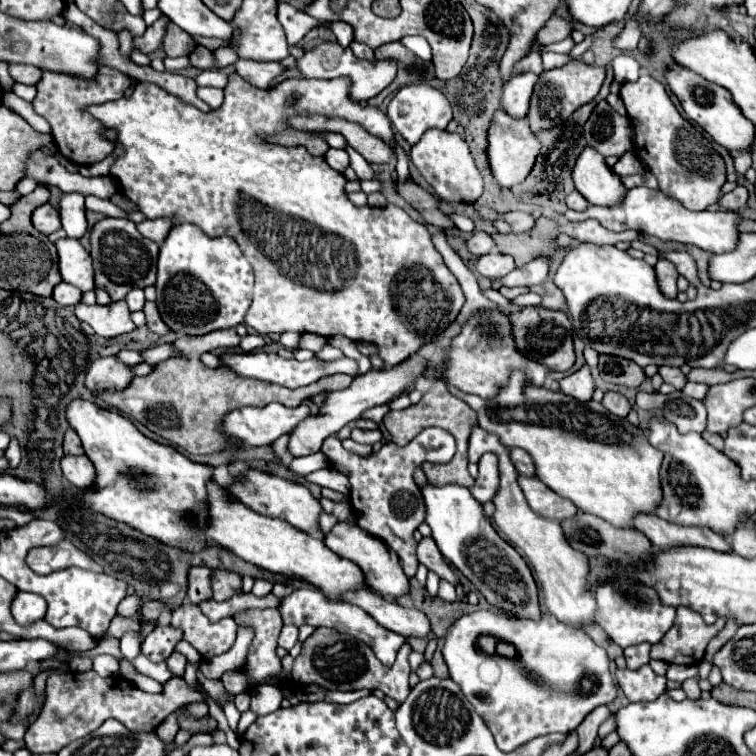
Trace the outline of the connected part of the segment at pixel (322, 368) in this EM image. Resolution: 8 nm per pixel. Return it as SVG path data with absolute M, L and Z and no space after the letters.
M224 352L220 354L220 364L224 368L234 370L238 376L246 376L246 378L256 378L256 380L264 380L264 382L272 382L278 386L286 386L286 388L300 388L300 386L308 386L316 380L320 380L326 374L336 374L336 372L344 372L348 376L356 376L358 374L358 362L352 358L342 358L336 362L324 362L320 364L316 358L306 360L306 362L298 362L298 360L286 360L280 358L276 352L244 352L244 354L232 354L232 352Z

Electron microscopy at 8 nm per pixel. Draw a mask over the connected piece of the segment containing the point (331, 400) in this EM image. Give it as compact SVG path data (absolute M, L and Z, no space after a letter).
M412 354L410 358L406 358L404 362L396 364L396 366L390 366L390 368L384 368L384 370L370 370L362 376L356 376L352 386L346 388L346 390L338 390L338 392L330 392L326 402L324 402L324 408L320 408L320 414L314 418L306 418L302 420L290 434L290 454L292 456L306 456L306 454L314 454L320 450L324 438L336 434L342 426L346 426L348 422L352 420L358 420L368 408L374 408L378 404L388 404L392 402L394 398L398 398L400 394L404 394L410 386L416 384L418 378L422 378L428 370L428 360L422 358L420 354Z

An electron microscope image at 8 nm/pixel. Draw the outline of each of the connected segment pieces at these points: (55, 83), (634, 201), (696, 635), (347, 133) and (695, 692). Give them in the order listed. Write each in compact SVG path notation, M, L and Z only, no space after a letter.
M100 66L96 76L92 76L92 78L46 70L42 74L42 80L36 84L38 94L32 104L34 104L34 110L40 116L44 116L48 120L48 124L52 126L52 138L58 146L58 152L66 160L70 160L78 166L90 166L90 164L104 160L112 152L114 142L104 136L106 126L102 126L96 118L92 118L92 114L86 110L86 106L108 102L108 100L118 100L124 96L124 90L130 88L132 84L136 84L136 82L130 76L118 72L110 66Z
M640 186L640 188L628 190L626 196L624 196L624 202L614 206L614 208L588 206L588 210L584 210L584 212L568 210L564 214L564 218L568 218L568 220L598 218L602 222L602 226L606 226L608 230L614 230L614 232L622 232L622 230L632 228L632 230L656 236L660 240L674 240L674 242L682 242L682 244L694 244L694 246L698 246L702 250L708 250L712 254L726 254L726 252L734 250L734 246L740 238L738 224L744 216L740 212L724 212L724 210L692 212L692 210L686 210L680 202L674 202L674 198L666 198L660 190Z
M678 606L674 626L664 634L664 638L652 644L650 658L664 660L668 664L696 664L702 662L708 642L724 628L726 618L718 618L714 624L706 624L700 614Z
M296 116L292 120L292 126L296 130L328 130L328 132L340 132L348 144L360 152L370 164L386 164L392 160L394 152L388 144L384 144L380 138L368 134L366 130L362 130L360 126L356 126L354 122L348 120L340 120L340 118L322 118L322 116Z
M695 677L684 681L682 683L682 689L686 692L686 696L689 699L696 700L701 697L702 691L698 685L698 679Z

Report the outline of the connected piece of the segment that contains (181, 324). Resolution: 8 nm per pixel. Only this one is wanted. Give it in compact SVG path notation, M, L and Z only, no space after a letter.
M190 222L172 226L160 246L156 265L156 304L170 330L206 334L234 328L244 320L254 294L254 272L234 238L210 238Z

